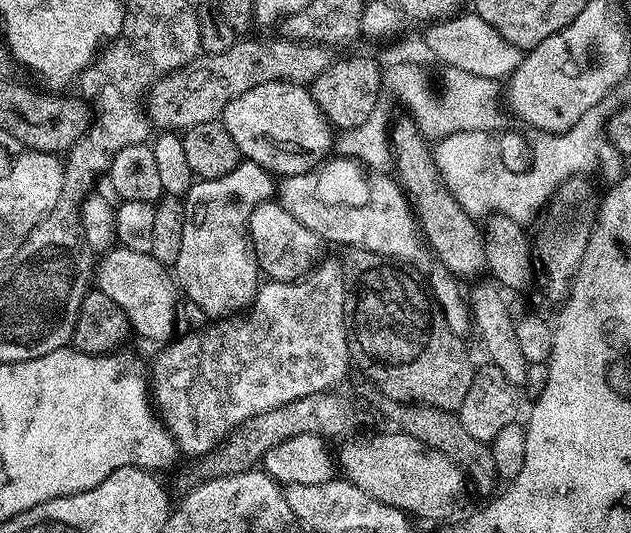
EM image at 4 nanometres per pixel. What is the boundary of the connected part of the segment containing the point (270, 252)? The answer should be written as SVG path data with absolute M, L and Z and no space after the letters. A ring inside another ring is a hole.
M270 200L260 202L251 212L249 221L249 239L257 257L257 269L266 279L275 282L296 282L298 278L305 277L322 261L321 249L323 243L311 228L306 228L283 208L280 202Z

